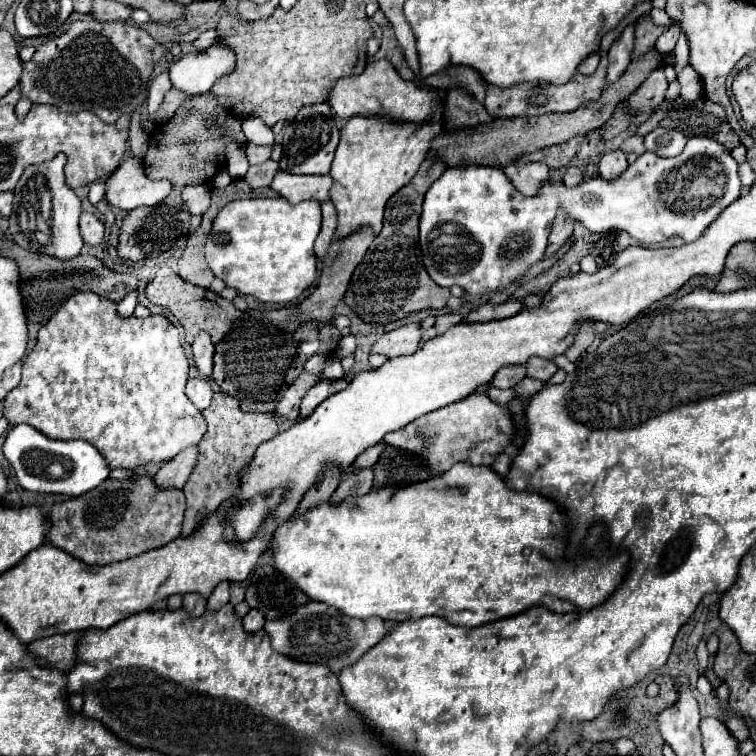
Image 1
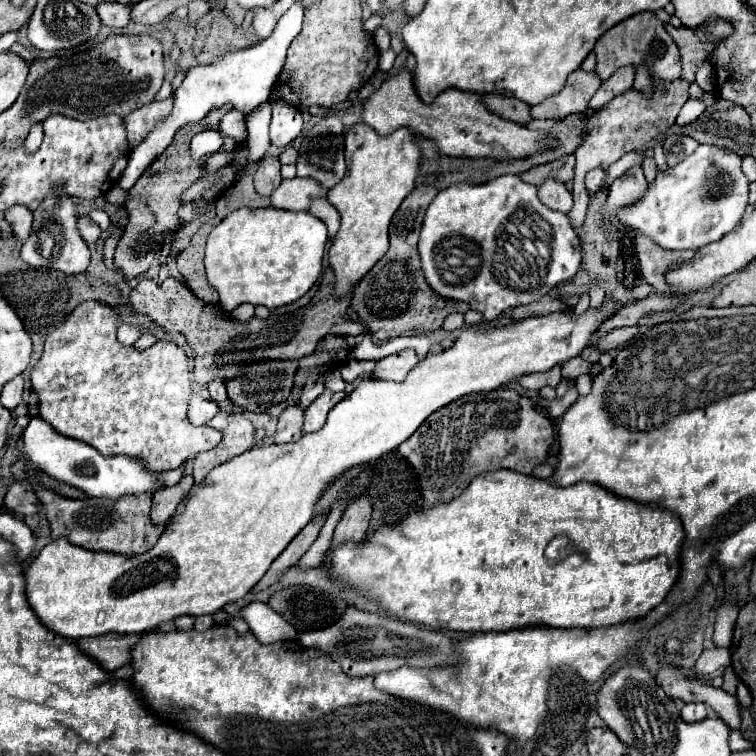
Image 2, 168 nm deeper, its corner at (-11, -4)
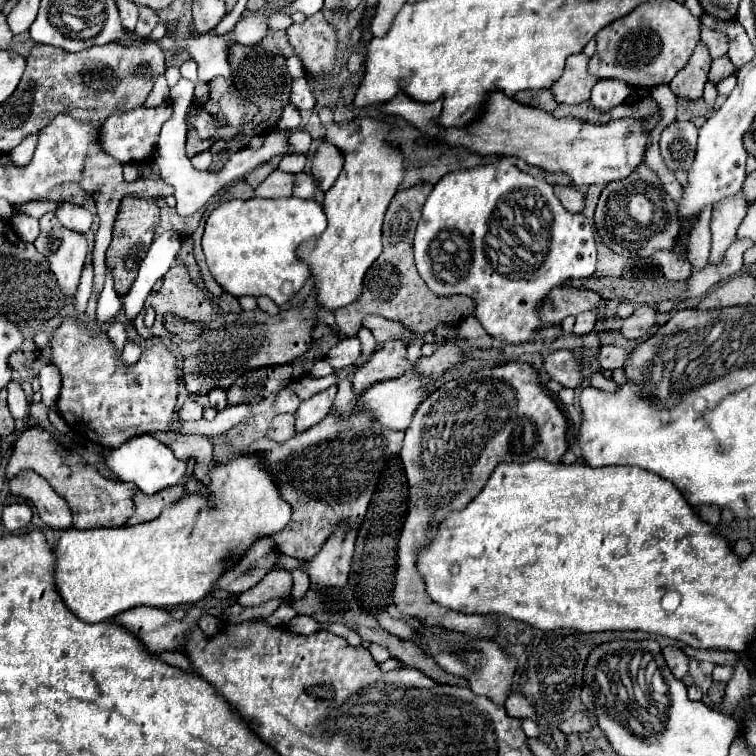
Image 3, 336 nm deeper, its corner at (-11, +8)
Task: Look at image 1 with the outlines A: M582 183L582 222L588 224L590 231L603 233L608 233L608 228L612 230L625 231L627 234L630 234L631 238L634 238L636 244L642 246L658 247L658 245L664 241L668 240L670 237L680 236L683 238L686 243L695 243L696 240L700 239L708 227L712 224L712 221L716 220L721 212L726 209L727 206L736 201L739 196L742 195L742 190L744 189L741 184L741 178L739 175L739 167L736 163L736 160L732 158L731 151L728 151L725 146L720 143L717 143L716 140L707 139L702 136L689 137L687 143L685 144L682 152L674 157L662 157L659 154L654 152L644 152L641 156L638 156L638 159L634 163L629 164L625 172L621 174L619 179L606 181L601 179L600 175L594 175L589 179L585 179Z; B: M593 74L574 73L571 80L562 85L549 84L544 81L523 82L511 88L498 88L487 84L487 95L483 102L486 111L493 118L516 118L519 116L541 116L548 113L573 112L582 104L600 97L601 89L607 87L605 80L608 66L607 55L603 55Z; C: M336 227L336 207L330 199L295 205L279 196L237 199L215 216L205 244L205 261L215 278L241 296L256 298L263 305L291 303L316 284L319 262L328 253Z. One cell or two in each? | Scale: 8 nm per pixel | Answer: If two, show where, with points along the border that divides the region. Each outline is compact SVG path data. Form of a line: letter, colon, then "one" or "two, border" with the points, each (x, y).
A: one
B: one
C: two, border (320, 203), (320, 229), (313, 241), (312, 247), (318, 262)

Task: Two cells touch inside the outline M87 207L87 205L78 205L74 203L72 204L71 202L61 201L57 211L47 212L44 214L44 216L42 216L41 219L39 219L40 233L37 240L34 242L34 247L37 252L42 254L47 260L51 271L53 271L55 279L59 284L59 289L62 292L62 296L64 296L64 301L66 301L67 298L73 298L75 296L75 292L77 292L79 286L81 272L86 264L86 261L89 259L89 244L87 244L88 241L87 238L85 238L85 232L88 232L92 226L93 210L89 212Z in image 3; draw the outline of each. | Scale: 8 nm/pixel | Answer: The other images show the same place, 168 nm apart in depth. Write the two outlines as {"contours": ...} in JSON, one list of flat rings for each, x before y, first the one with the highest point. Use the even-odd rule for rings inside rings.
{"contours":[[[61,201,55,215,62,226,85,235,85,232,90,230,93,222,93,210,89,212,87,207,87,205]],[[52,211,44,214,39,219,39,223,40,233,34,242,34,247,47,260,59,284,62,296,64,296,64,301,66,301,67,298,73,298,75,296,75,292,77,292,79,286,81,272,86,261,89,259,87,238,85,238,84,234,80,234,80,232,74,232,74,230,69,230,69,228,62,226,59,220,57,220,55,212]]]}

